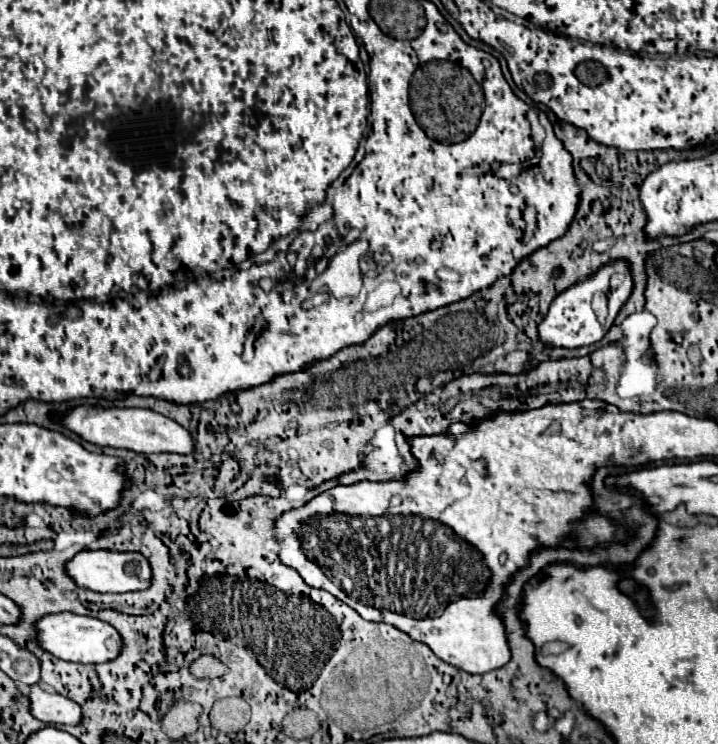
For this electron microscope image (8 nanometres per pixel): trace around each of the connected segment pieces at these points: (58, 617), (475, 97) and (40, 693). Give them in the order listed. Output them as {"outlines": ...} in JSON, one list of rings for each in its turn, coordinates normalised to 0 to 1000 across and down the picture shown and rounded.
{"outlines":[[[[96,821],[57,829],[49,837],[49,862],[57,867],[57,872],[74,878],[77,883],[91,888],[107,888],[107,891],[146,891],[163,883],[169,872],[169,856],[152,837]]],[[[600,82],[586,87],[575,98],[570,136],[575,155],[595,184],[611,192],[639,192],[650,187],[662,176],[675,144],[670,114],[659,109],[659,101],[650,93],[642,93],[642,87],[631,87],[628,82]]],[[[43,921],[38,937],[40,937],[40,956],[46,958],[46,964],[63,972],[107,974],[113,966],[110,948],[82,931],[65,931],[54,921]]]]}

